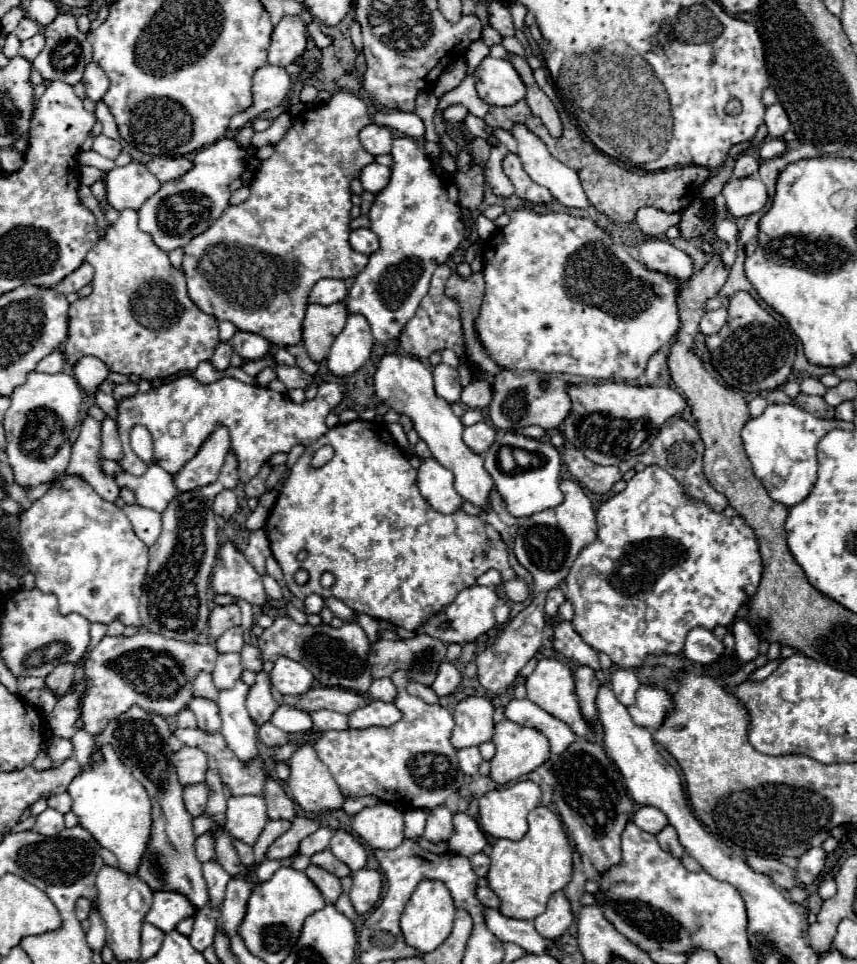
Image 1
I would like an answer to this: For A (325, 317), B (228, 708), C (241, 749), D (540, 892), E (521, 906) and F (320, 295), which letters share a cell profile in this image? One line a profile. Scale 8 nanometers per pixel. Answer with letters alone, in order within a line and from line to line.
A
B C
D E
F

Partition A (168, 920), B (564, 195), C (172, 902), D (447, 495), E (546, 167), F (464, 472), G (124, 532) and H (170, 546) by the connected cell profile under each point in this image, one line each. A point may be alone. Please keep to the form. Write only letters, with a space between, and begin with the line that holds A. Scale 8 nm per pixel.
A C
B E
D
F
G
H

